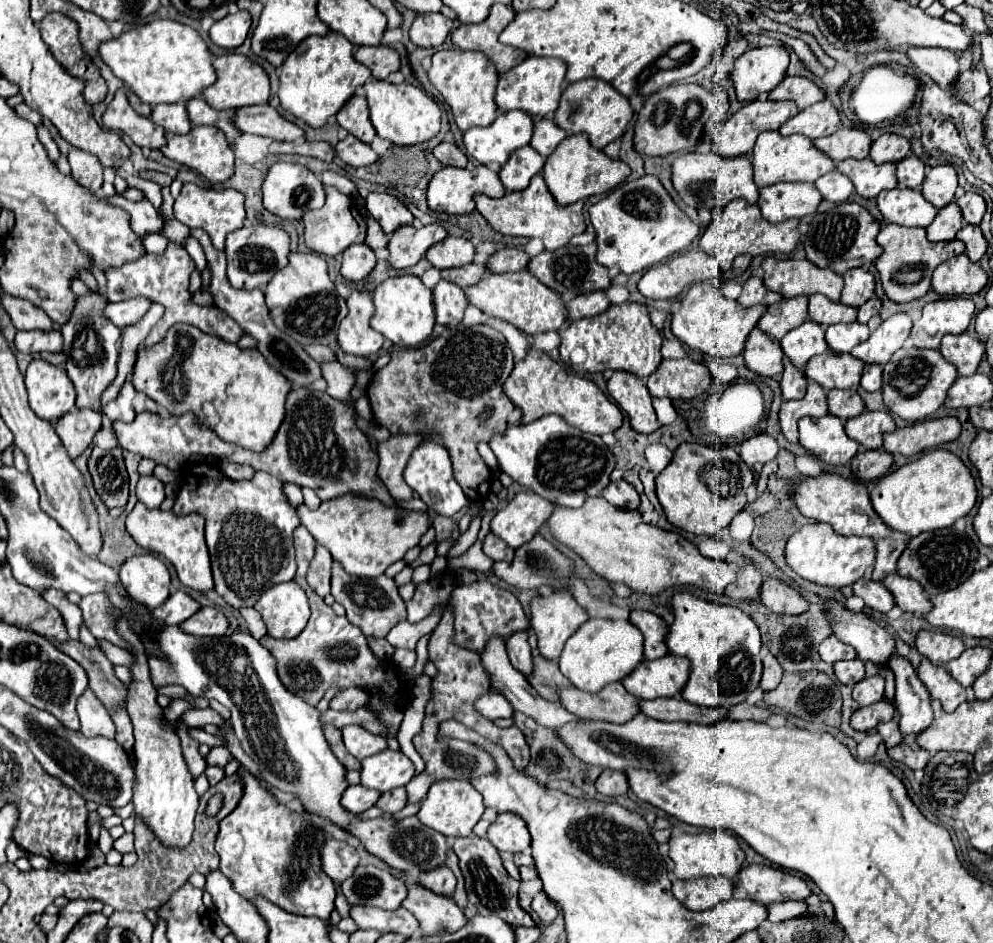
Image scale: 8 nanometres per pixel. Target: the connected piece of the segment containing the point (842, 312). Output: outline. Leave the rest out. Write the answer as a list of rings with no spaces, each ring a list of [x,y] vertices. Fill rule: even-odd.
[[[811,295],[809,319],[825,327],[835,325],[835,323],[853,323],[857,319],[857,309],[847,307],[843,303],[833,303],[825,295]]]

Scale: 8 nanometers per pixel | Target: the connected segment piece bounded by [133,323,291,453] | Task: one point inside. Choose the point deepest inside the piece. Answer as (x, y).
(237, 393)

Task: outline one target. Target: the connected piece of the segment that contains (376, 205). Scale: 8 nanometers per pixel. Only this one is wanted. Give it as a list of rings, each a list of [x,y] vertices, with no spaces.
[[[369,193],[367,211],[379,221],[385,233],[393,233],[395,229],[413,223],[411,211],[397,197],[387,193]]]

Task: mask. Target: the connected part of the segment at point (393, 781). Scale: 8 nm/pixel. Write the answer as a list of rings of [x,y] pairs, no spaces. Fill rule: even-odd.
[[[391,749],[365,757],[361,765],[363,765],[361,785],[377,789],[381,793],[407,785],[415,773],[411,759],[407,759],[401,751],[391,751]]]

